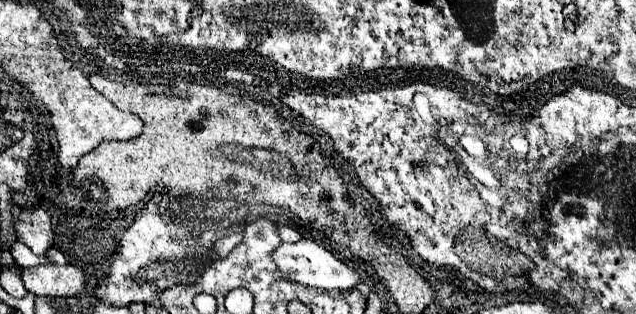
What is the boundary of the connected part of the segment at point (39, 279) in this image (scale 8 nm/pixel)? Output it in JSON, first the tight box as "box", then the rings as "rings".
{"box":[21,263,85,297],"rings":[[[55,263],[39,265],[31,269],[21,269],[25,287],[33,295],[47,295],[47,297],[79,297],[85,289],[85,273],[81,267],[65,265],[59,267]]]}

